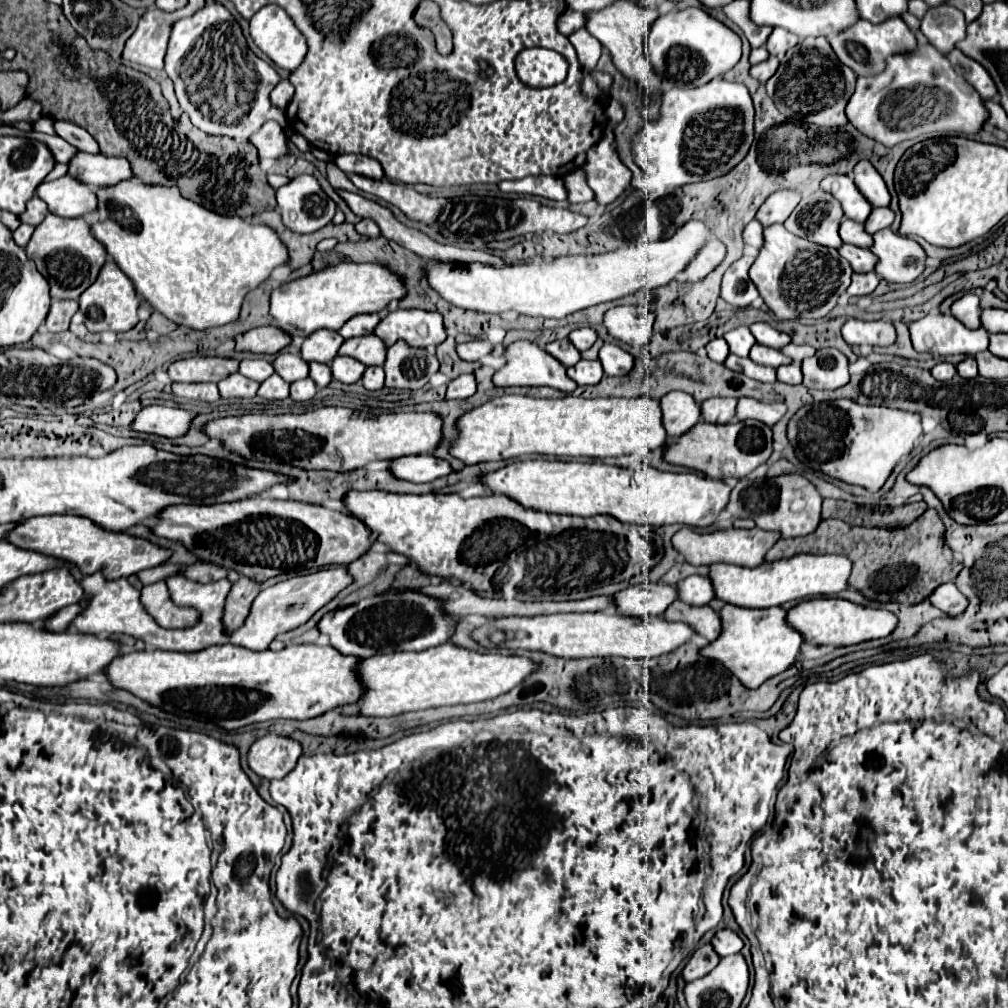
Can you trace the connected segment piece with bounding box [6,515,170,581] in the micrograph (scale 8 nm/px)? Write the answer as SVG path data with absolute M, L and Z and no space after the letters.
M44 515L18 521L18 525L6 535L6 541L20 549L36 551L46 557L72 563L82 571L82 575L102 573L108 581L130 577L148 567L158 567L170 557L170 551L156 547L146 539L132 537L128 533L106 533L104 529L94 529L94 525L90 525L90 521L84 517L66 515Z

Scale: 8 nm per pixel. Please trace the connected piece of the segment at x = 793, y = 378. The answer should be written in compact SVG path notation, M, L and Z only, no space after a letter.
M794 361L790 365L784 365L784 367L778 367L778 381L782 383L790 383L790 385L798 385L802 383L802 371L800 371L800 363Z

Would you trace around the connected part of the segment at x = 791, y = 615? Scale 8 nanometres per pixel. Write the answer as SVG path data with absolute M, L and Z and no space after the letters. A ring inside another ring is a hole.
M810 599L788 609L786 623L802 635L804 643L844 647L890 635L896 627L896 617L890 611L860 607L842 599Z

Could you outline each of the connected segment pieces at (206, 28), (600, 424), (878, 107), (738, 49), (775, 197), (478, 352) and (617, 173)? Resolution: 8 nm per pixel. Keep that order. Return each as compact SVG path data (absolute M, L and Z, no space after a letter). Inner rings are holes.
M208 1L206 9L178 21L172 29L168 53L166 53L166 73L174 81L176 97L184 113L190 115L190 121L210 135L228 135L236 141L246 141L254 135L268 119L280 121L284 125L284 111L270 103L270 91L280 83L280 75L262 59L258 59L246 45L246 39L240 31L236 19L218 3Z
M502 395L464 413L458 423L458 437L448 453L464 465L482 461L514 459L522 455L552 457L620 457L632 449L658 449L666 443L658 403L646 397L584 399L566 395L564 399L534 399L524 395Z
M922 45L914 53L890 57L878 77L858 77L856 91L846 105L848 121L866 137L894 147L906 139L944 131L954 135L974 135L988 119L988 109L980 95L950 69L950 63L932 45Z
M688 7L658 17L648 33L646 49L656 75L664 83L674 87L700 87L714 77L722 77L736 65L742 53L742 41L732 29L708 15L704 9Z
M776 191L772 193L756 211L756 221L760 221L764 227L774 225L774 223L784 223L786 217L794 211L794 207L800 201L800 193L796 191Z
M472 339L468 343L458 343L456 353L464 361L478 361L480 357L488 355L492 351L492 343L486 339Z
M608 133L598 145L592 145L584 171L588 187L592 187L596 201L602 205L618 199L632 179L632 171L622 163L614 147L614 133Z

